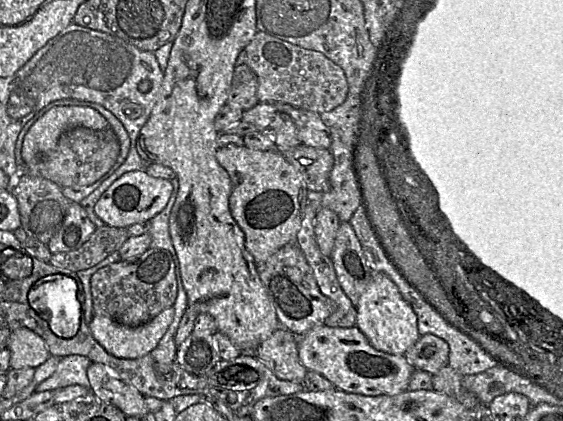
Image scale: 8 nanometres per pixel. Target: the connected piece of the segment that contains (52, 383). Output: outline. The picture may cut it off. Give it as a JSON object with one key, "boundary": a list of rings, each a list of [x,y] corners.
{"boundary":[[[71,355],[60,359],[55,373],[38,385],[35,393],[82,385],[90,389],[87,369],[92,362],[85,356]]]}

